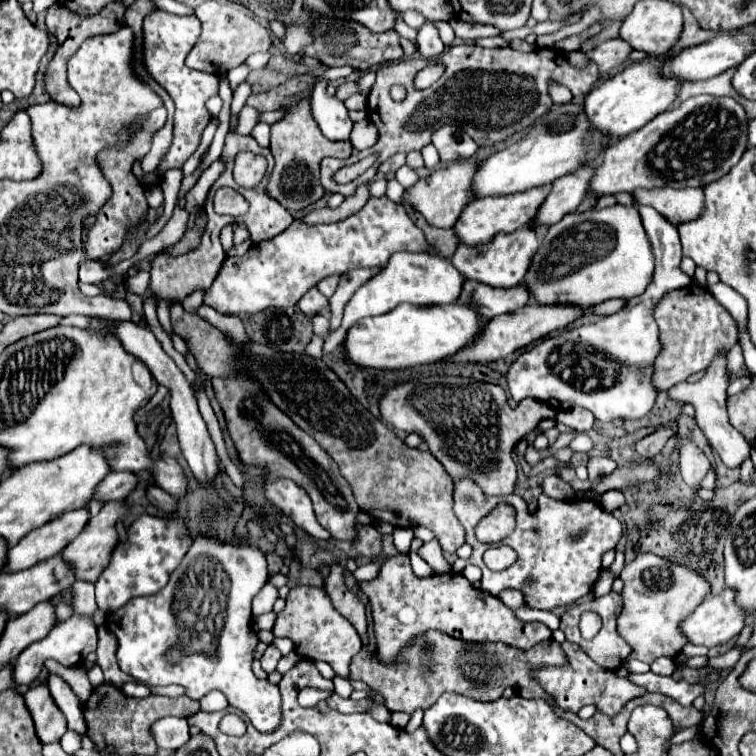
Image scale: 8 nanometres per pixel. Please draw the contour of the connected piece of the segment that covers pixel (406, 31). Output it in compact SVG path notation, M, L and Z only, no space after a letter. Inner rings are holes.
M396 14L396 32L400 34L400 36L404 36L404 38L410 38L410 40L416 40L416 30L412 30L406 22L404 22L404 18L402 18L402 14Z

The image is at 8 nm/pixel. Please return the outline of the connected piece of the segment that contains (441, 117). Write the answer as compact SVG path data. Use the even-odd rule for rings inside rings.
M458 44L446 48L446 52L440 56L440 62L446 64L444 76L432 84L426 90L416 92L412 88L414 74L426 66L426 60L422 56L402 58L398 62L384 64L378 70L376 84L372 86L368 94L368 118L378 128L380 138L378 142L362 150L346 160L338 158L324 158L320 164L320 182L326 192L340 192L344 196L354 194L354 190L360 184L372 182L376 176L378 166L394 156L396 152L412 152L422 150L432 142L434 130L438 130L444 124L456 124L460 126L476 144L490 146L492 142L502 142L514 136L516 132L526 130L532 126L540 116L544 116L550 110L550 96L548 96L548 80L560 80L564 86L568 86L574 96L586 96L596 80L600 78L596 62L588 60L586 68L574 68L564 54L556 48L538 48L530 54L512 50L512 48L480 48L470 44ZM402 86L406 88L408 96L402 102L396 102L390 98L390 88ZM374 152L380 152L378 160L368 168L362 176L348 184L336 184L332 182L332 174L344 166L350 166Z

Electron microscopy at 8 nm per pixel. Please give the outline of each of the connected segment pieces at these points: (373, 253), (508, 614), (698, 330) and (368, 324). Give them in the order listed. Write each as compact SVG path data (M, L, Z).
M370 198L354 216L328 224L308 226L294 220L282 234L264 240L244 256L228 256L212 286L205 292L204 303L224 314L256 314L264 308L294 306L300 296L322 278L344 274L352 268L382 268L398 250L428 252L422 230L410 220L404 204L382 198Z
M404 554L388 558L376 580L360 582L358 586L370 600L376 654L384 664L396 660L396 656L408 648L418 634L424 634L428 630L440 630L452 638L480 644L500 640L520 650L528 650L540 640L552 636L552 632L542 622L518 620L514 612L506 608L498 598L472 588L470 582L458 572L418 578L410 568L410 558Z
M696 284L672 290L660 302L668 304L660 304L654 312L662 350L654 362L652 384L656 390L668 390L670 386L684 382L690 374L706 370L718 354L728 354L738 342L738 328L728 310L722 308L706 288Z
M400 304L392 312L382 316L368 316L358 320L348 332L342 344L344 360L360 368L374 370L400 370L418 364L440 362L452 352L458 352L468 340L480 332L482 318L474 308L450 304L450 306L414 306Z

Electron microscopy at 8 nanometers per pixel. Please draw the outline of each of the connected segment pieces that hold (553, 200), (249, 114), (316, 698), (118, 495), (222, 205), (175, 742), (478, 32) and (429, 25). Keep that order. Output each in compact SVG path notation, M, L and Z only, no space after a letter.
M592 168L576 170L574 174L566 174L552 182L552 192L538 208L534 222L540 226L550 226L562 220L566 214L576 212L580 202L588 192L588 180L592 176Z
M244 106L242 112L238 114L238 124L236 128L232 128L232 134L250 134L252 128L258 124L258 112L250 106Z
M302 688L300 692L298 692L298 704L302 706L302 708L312 708L316 706L320 700L324 700L324 698L328 698L334 694L334 691L324 691L318 690L318 688Z
M110 472L92 494L92 500L100 500L102 504L110 500L122 500L136 486L136 476L132 472Z
M220 188L216 190L216 196L214 196L214 210L218 214L228 214L228 216L244 216L246 210L248 210L248 202L238 194L234 192L232 188Z
M160 718L152 724L150 734L158 748L164 750L178 750L190 738L188 722L184 718Z
M452 18L449 24L454 30L455 36L462 40L477 39L481 37L493 37L500 33L498 28L490 25L472 24L464 22L459 18Z
M424 22L424 26L418 30L418 50L424 58L438 58L440 52L444 52L444 44L440 40L438 28L434 26L434 22Z

